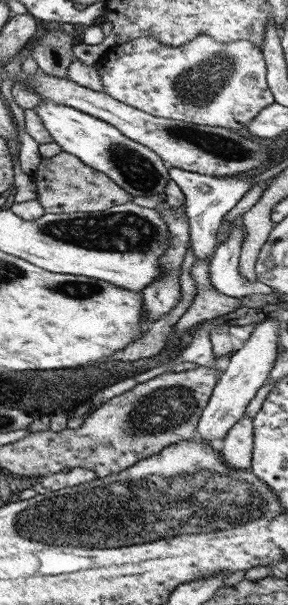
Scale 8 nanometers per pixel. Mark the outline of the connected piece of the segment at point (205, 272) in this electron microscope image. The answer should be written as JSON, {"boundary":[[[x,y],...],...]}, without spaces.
{"boundary":[[[198,259],[190,269],[191,277],[196,281],[197,290],[192,304],[188,306],[185,313],[176,322],[174,332],[169,339],[170,344],[178,345],[182,335],[191,326],[195,326],[204,320],[213,320],[218,316],[226,316],[240,308],[240,299],[220,294],[210,282],[209,270],[210,259]]]}

